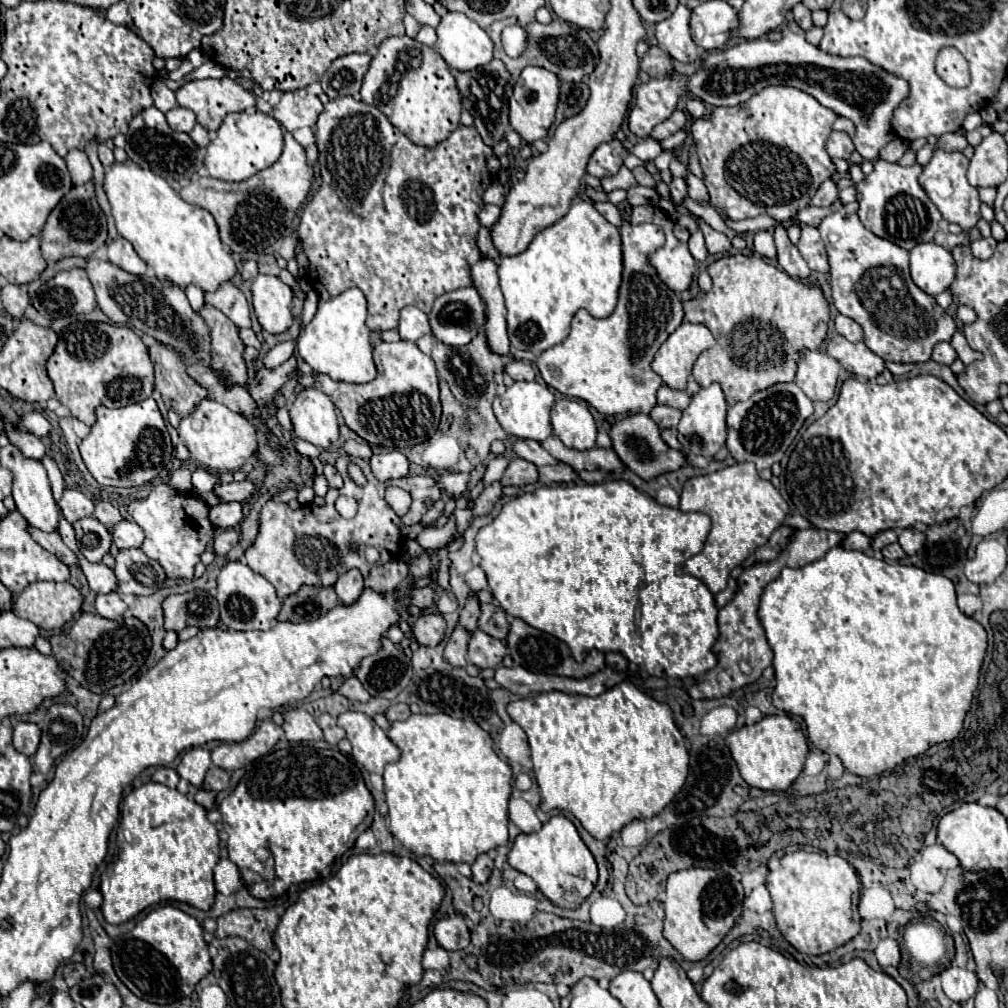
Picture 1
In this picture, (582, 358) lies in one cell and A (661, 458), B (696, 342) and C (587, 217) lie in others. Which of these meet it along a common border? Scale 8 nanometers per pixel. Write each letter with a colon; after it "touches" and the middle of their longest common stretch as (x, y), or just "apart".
A: touches (633, 414)
B: touches (653, 358)
C: touches (586, 309)

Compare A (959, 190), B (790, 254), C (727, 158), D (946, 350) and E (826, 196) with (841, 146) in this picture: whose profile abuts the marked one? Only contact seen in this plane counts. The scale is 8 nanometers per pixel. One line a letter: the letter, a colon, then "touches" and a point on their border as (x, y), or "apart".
A: apart
B: apart
C: touches (825, 146)
D: apart
E: apart

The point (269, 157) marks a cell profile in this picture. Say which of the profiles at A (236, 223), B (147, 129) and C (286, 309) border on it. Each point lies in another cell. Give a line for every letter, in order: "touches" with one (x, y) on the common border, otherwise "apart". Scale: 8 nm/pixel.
A: touches (255, 172)
B: touches (203, 158)
C: apart

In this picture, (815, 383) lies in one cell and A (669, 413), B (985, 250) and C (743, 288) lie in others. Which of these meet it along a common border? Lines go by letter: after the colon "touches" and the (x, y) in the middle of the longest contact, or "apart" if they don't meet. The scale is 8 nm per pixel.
A: apart
B: apart
C: touches (800, 359)

